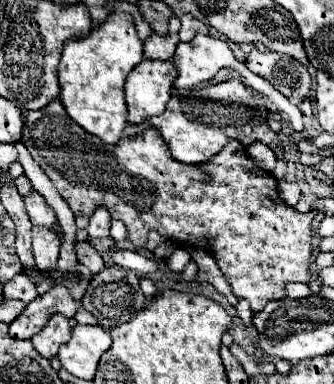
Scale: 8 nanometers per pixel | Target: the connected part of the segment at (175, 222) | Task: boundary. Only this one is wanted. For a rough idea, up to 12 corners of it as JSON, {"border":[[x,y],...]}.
{"border":[[60,100],[30,156],[76,214],[104,206],[210,252],[260,312],[312,280],[312,222],[230,140],[202,166],[154,128],[106,146]]}

